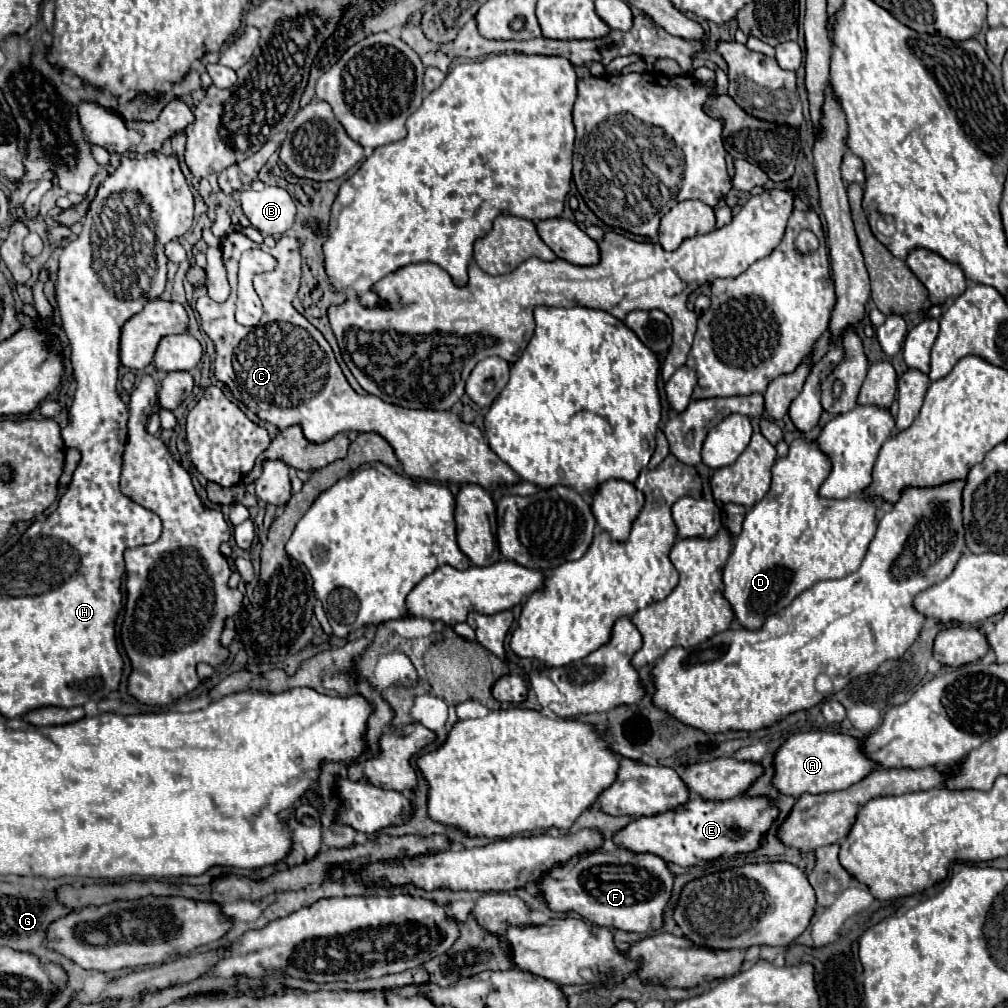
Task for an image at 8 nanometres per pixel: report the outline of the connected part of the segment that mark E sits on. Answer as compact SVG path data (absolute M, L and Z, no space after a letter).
M694 795L678 811L666 811L654 817L640 817L628 823L614 835L614 843L622 843L634 853L654 853L668 863L680 867L694 867L696 861L712 861L718 857L732 857L738 853L756 851L770 831L780 809L768 797L734 797L726 801L706 801Z

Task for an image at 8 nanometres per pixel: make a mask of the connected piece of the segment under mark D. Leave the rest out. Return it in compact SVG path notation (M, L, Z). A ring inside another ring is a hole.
M794 439L788 455L778 457L772 465L772 485L766 497L756 503L744 517L742 533L738 535L730 559L724 567L724 597L734 607L736 619L746 629L758 629L766 617L778 609L784 609L802 591L824 579L838 579L838 575L850 575L856 571L868 551L876 533L876 503L866 497L850 499L826 499L818 495L820 485L832 471L828 455L820 449L818 441Z

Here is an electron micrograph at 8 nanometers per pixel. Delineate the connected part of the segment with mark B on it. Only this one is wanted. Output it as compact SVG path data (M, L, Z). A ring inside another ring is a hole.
M264 187L262 191L242 191L242 211L252 227L266 235L286 233L296 217L296 205L282 187Z

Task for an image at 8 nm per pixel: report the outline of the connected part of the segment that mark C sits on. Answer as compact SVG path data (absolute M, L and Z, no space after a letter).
M230 233L222 247L222 257L232 287L230 299L216 303L202 297L196 303L202 331L214 341L216 347L214 375L232 391L234 399L256 413L258 419L276 425L280 431L290 425L300 425L302 435L312 443L324 443L336 433L348 431L378 433L392 445L404 473L410 477L438 483L478 483L488 489L498 489L518 481L518 475L490 449L482 431L476 425L464 423L452 411L402 409L382 401L376 395L358 395L350 387L324 335L292 307L292 299L300 287L302 265L298 241L292 237L282 237L275 247L267 248L267 252L276 257L280 265L272 273L256 275L254 289L258 295L264 295L264 325L258 325L258 329L268 327L268 331L254 335L252 347L248 347L250 351L244 355L238 353L238 345L252 331L238 325L234 319L238 259L240 251L252 247L258 245L244 233Z

